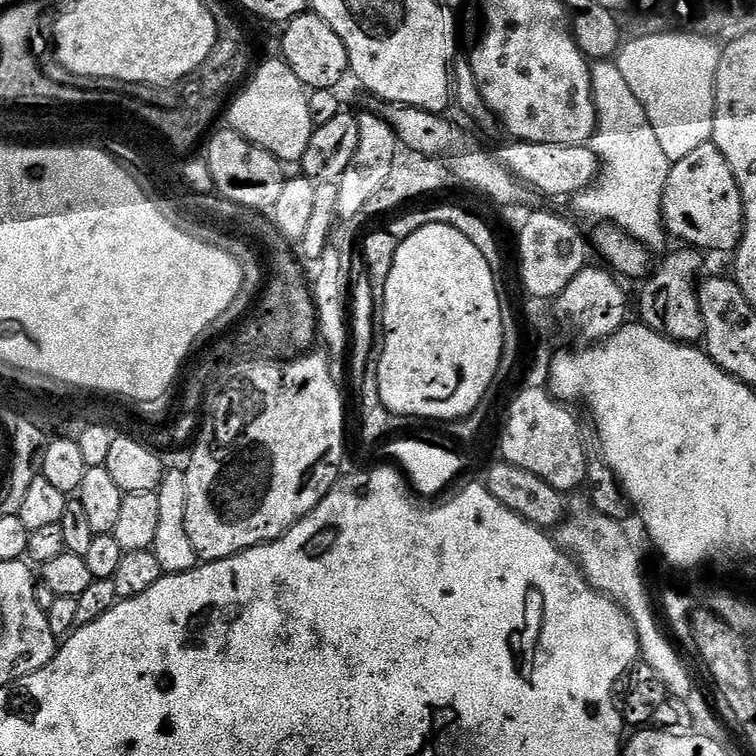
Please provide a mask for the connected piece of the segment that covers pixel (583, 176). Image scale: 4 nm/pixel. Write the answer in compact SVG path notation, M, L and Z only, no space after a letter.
M529 140L508 142L498 152L500 165L506 169L517 182L529 189L541 192L544 196L567 196L572 198L595 185L601 174L601 162L591 147L578 144L539 144Z

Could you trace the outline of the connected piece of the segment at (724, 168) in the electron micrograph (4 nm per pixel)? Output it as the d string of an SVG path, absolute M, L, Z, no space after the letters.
M715 144L698 146L686 158L672 164L664 192L663 227L669 237L677 236L680 242L705 253L735 253L744 233L744 199L730 166Z

